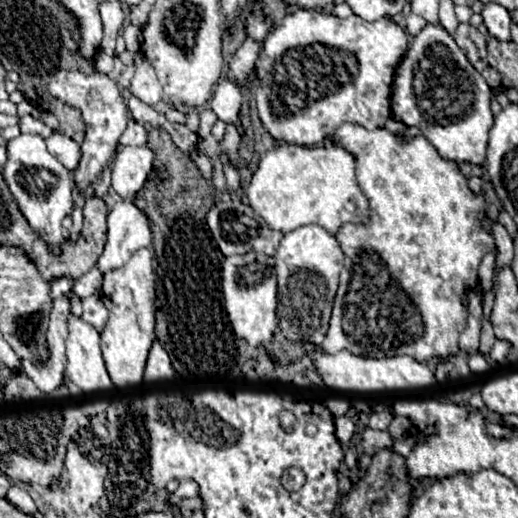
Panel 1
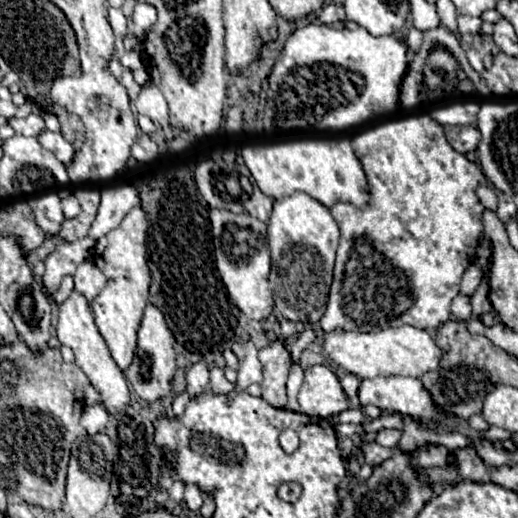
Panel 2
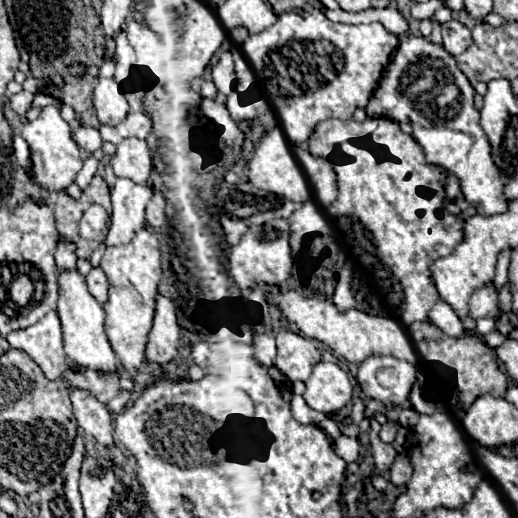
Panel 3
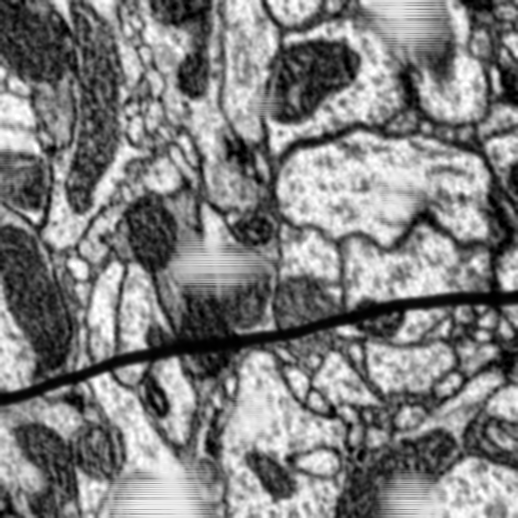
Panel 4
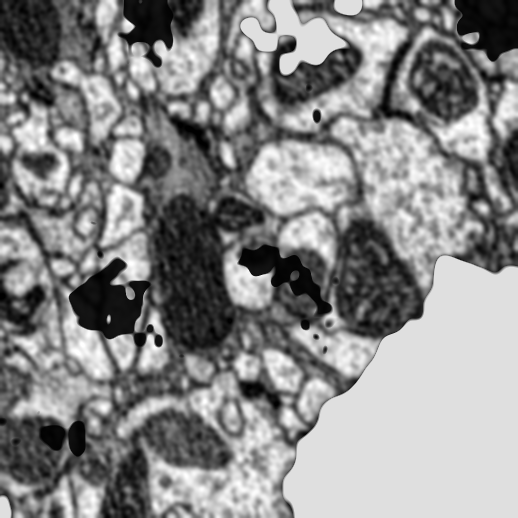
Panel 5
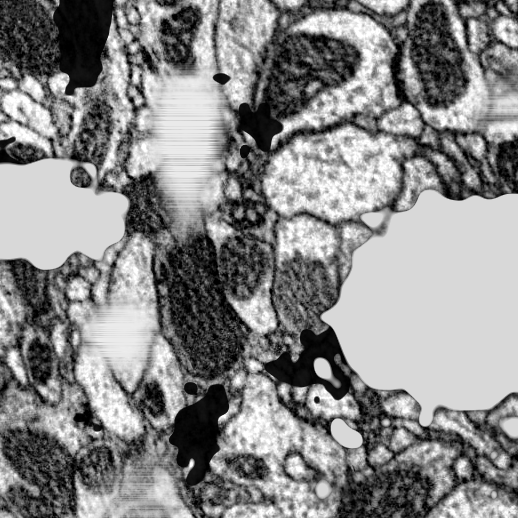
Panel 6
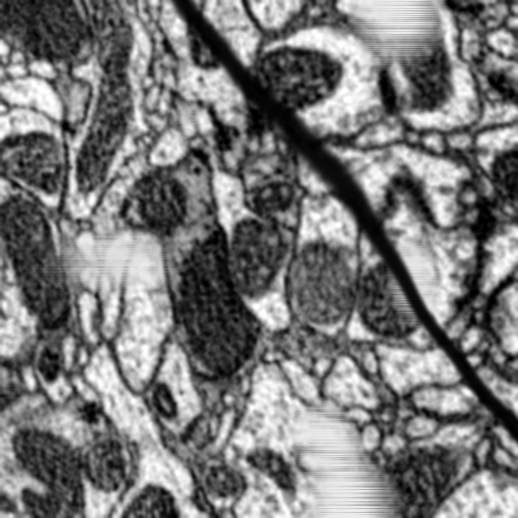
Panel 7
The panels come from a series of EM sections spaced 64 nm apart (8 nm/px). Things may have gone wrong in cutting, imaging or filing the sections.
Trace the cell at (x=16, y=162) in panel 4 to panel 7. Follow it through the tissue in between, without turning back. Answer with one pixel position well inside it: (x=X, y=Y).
(x=22, y=144)

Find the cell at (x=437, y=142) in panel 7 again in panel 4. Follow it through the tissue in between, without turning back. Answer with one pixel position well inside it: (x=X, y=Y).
(x=448, y=134)

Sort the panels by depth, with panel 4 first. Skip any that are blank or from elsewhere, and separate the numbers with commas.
4, 7, 6, 2, 1, 5, 3

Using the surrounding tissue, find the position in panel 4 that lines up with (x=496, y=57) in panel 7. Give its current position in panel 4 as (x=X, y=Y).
(x=506, y=56)

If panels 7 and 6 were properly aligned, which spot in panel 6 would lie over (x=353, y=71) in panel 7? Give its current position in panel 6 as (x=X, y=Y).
(x=371, y=57)

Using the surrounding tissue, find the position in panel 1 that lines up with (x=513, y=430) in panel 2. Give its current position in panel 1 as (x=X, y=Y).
(x=512, y=413)

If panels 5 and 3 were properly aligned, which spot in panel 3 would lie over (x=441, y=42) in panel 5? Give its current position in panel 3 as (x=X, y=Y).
(x=428, y=44)

